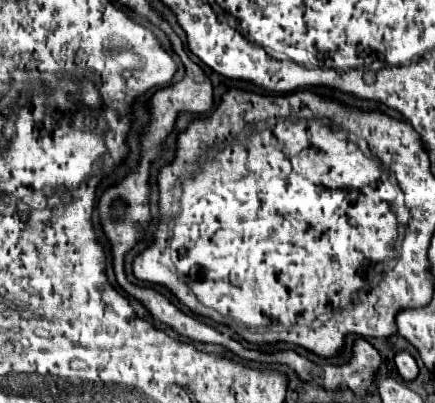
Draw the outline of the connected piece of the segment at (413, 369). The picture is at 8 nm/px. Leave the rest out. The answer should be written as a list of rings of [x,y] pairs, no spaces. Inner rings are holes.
[[[407,351],[397,353],[397,357],[395,357],[395,365],[397,365],[397,371],[399,371],[399,375],[403,377],[405,383],[413,381],[413,379],[419,375],[419,367],[417,367],[415,359],[413,359]]]

